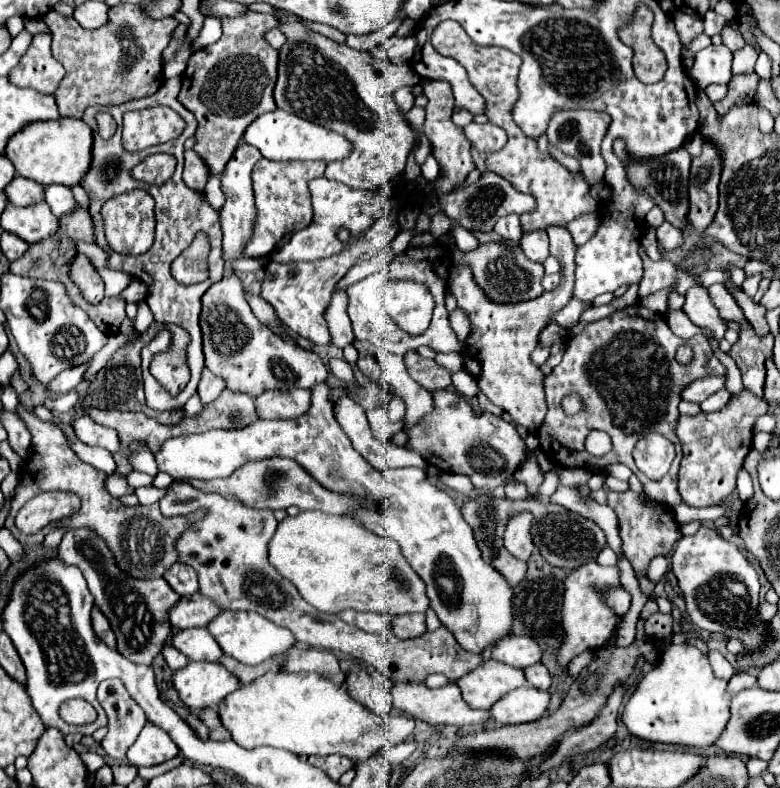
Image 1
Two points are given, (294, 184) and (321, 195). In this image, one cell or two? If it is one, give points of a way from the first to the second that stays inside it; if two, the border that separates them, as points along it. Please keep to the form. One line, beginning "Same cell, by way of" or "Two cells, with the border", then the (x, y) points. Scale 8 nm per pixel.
Two cells, with the border (288, 241), (290, 241), (290, 239), (298, 231), (305, 229), (312, 222), (313, 207), (311, 204), (309, 182), (312, 179), (317, 179), (325, 176)

